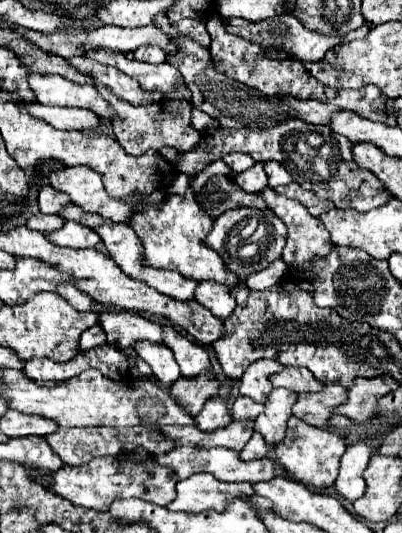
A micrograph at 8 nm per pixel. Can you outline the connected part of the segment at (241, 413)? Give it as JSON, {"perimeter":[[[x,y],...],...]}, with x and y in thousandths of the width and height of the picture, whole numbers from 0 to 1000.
{"perimeter":[[[592,745],[582,752],[582,764],[577,764],[577,782],[587,790],[602,790],[602,786],[632,790],[647,779],[647,771],[657,771],[657,760],[637,756],[637,752],[617,749],[617,745]]]}

